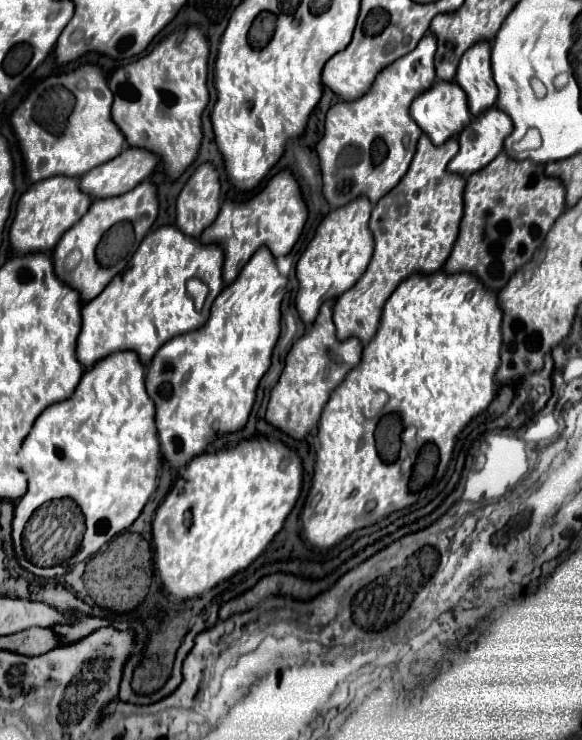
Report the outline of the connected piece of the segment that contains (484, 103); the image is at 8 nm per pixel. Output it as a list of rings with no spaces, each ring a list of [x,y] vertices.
[[[477,43],[469,51],[465,51],[455,81],[467,95],[467,105],[471,115],[477,117],[495,105],[497,85],[491,73],[489,43]]]

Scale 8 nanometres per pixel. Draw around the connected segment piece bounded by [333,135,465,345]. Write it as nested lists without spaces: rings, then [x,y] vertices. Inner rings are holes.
[[[421,135],[409,171],[401,183],[373,207],[369,219],[369,229],[375,241],[373,259],[357,285],[337,297],[333,305],[337,339],[357,337],[367,345],[377,331],[383,305],[397,285],[415,273],[431,275],[443,269],[463,217],[465,179],[445,175],[445,167],[453,155],[457,155],[457,139],[449,139],[445,147],[429,147],[429,139]]]

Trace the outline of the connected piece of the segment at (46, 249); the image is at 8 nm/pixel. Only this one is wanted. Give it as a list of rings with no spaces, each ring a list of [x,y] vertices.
[[[45,179],[45,183],[35,183],[31,185],[19,199],[19,205],[15,209],[15,217],[13,223],[9,227],[9,245],[13,249],[13,253],[19,255],[29,255],[29,253],[51,253],[53,247],[57,245],[57,241],[61,239],[61,235],[71,229],[89,209],[91,205],[91,197],[79,191],[79,179]]]

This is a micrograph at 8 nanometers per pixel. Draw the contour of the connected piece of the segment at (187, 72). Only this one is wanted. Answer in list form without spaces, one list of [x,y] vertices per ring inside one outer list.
[[[185,27],[163,39],[151,53],[117,69],[109,77],[115,95],[113,121],[129,147],[143,147],[157,155],[163,173],[175,181],[195,159],[201,145],[201,113],[209,101],[207,89],[209,45],[201,29]]]

